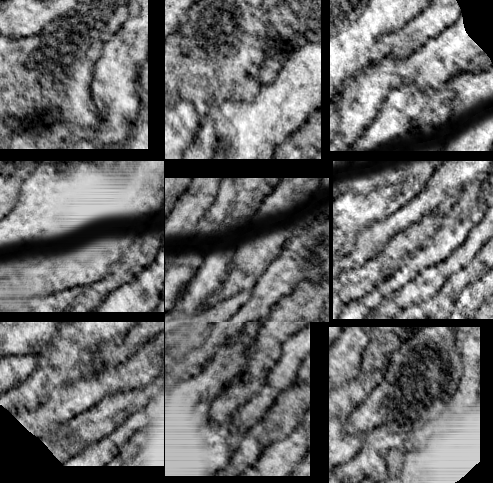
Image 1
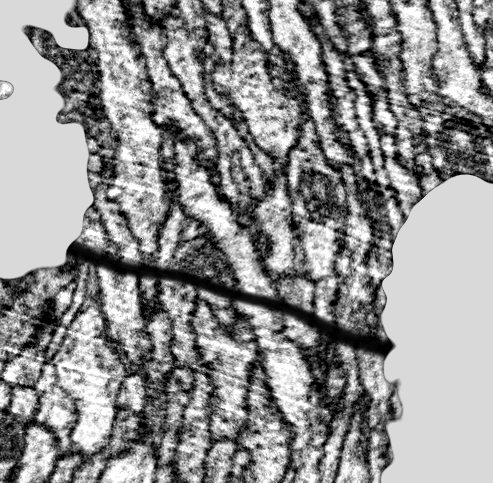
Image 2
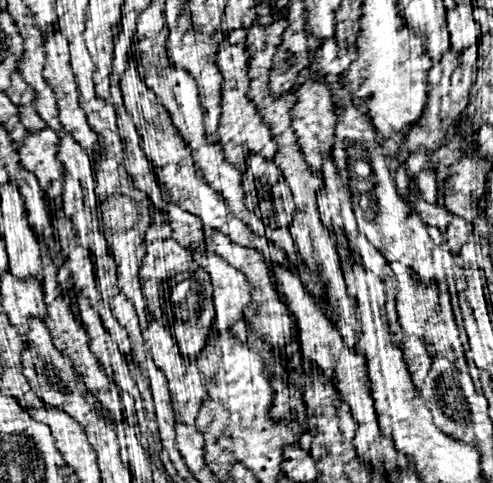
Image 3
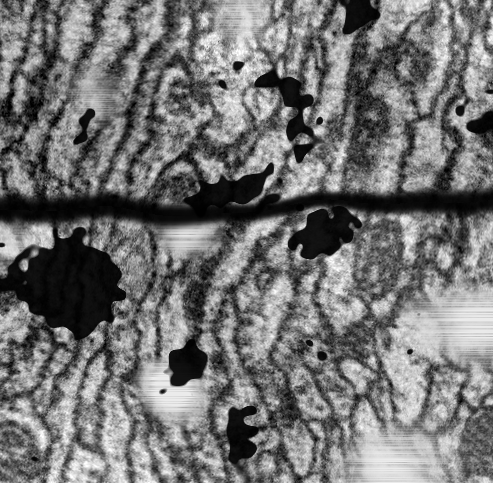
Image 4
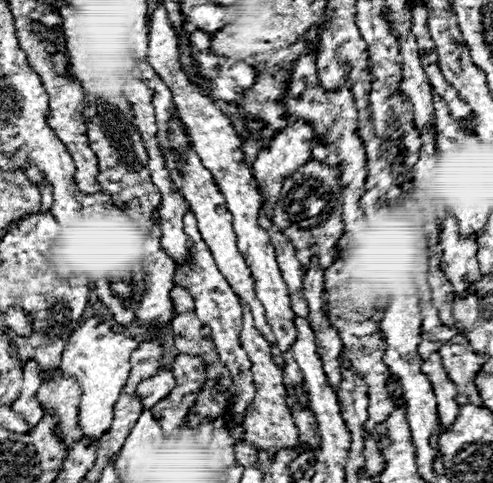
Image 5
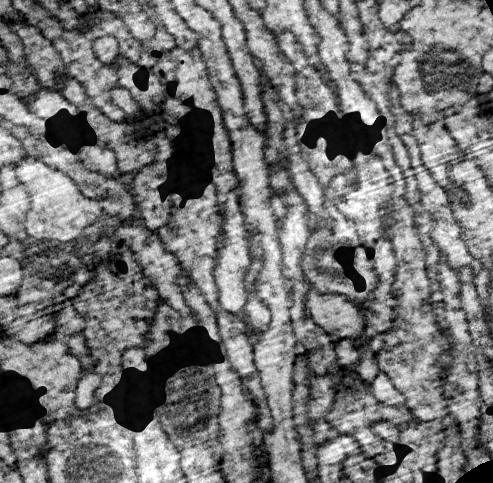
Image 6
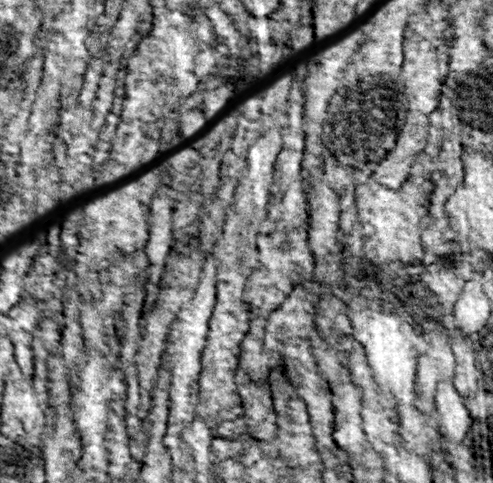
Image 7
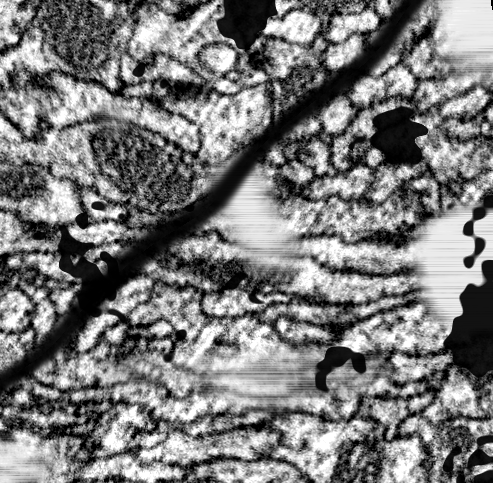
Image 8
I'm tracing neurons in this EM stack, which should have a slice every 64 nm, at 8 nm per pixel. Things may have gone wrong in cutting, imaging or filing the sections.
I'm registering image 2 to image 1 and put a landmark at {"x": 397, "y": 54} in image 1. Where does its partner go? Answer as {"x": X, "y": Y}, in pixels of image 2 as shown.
{"x": 140, "y": 29}

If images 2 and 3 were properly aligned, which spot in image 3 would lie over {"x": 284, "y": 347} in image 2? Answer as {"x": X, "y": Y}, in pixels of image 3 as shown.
{"x": 195, "y": 141}

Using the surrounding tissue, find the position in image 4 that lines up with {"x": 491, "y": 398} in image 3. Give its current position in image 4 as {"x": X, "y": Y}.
{"x": 462, "y": 60}

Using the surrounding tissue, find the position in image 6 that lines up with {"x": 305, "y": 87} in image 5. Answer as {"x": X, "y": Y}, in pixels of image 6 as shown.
{"x": 365, "y": 353}

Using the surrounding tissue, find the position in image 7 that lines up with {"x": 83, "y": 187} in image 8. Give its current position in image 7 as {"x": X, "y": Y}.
{"x": 351, "y": 49}

